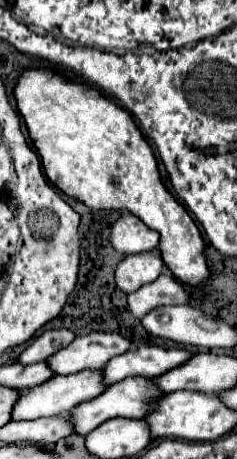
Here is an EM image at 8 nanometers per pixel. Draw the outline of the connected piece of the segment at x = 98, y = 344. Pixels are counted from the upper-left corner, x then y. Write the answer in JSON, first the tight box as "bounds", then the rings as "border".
{"bounds":[49,333,131,375],"border":[[[91,333],[77,337],[71,345],[57,351],[49,365],[57,375],[69,375],[83,369],[101,369],[109,359],[129,351],[131,341],[117,333]]]}

